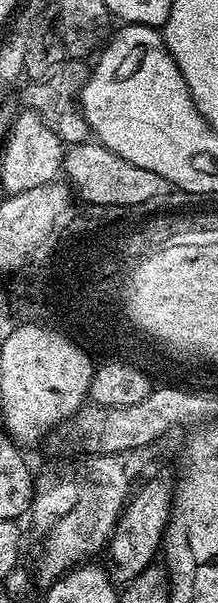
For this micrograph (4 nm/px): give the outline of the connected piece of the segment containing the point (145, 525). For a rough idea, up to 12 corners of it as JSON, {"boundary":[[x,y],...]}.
{"boundary":[[173,486],[136,489],[105,545],[115,584],[156,561]]}

